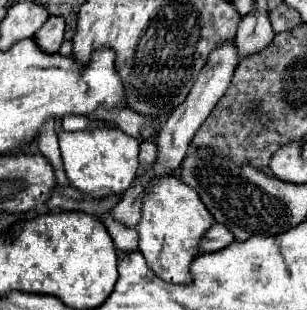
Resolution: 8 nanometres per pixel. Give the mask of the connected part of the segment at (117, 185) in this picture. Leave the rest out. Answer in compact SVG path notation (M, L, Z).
M98 128L58 134L64 170L70 184L92 198L106 198L106 194L122 194L132 184L138 170L138 140L120 128Z

